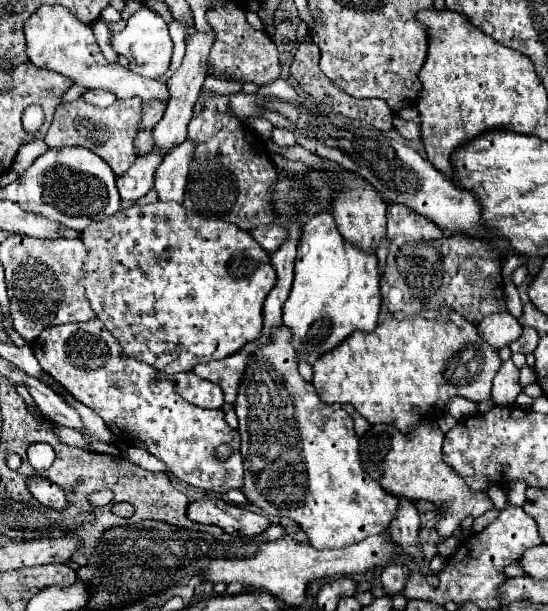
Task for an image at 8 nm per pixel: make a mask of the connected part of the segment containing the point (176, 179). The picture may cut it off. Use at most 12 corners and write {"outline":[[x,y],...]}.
{"outline":[[192,142],[176,146],[158,168],[162,202],[184,200]]}

